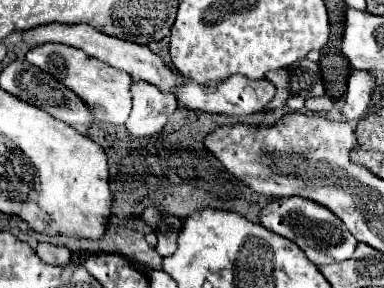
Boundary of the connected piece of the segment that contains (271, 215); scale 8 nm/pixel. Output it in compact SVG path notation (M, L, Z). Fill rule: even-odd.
M300 197L272 199L264 205L264 211L260 211L258 221L266 229L294 241L306 253L306 257L318 267L326 265L326 263L350 259L354 255L354 249L358 243L356 237L344 227L344 223L340 223L340 219L336 215L332 215L332 211L328 211L328 207L324 207L320 203L312 203L310 199L300 199Z

